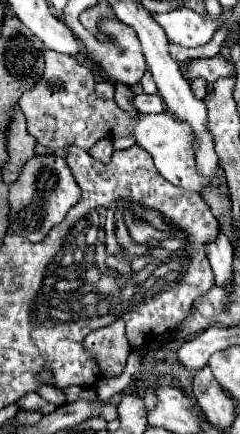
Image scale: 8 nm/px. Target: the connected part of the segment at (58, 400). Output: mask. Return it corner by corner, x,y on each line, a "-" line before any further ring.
43,385
37,392
43,399
48,402
54,403
56,406
60,407
63,403
66,403
66,396
59,389
55,389
49,385

